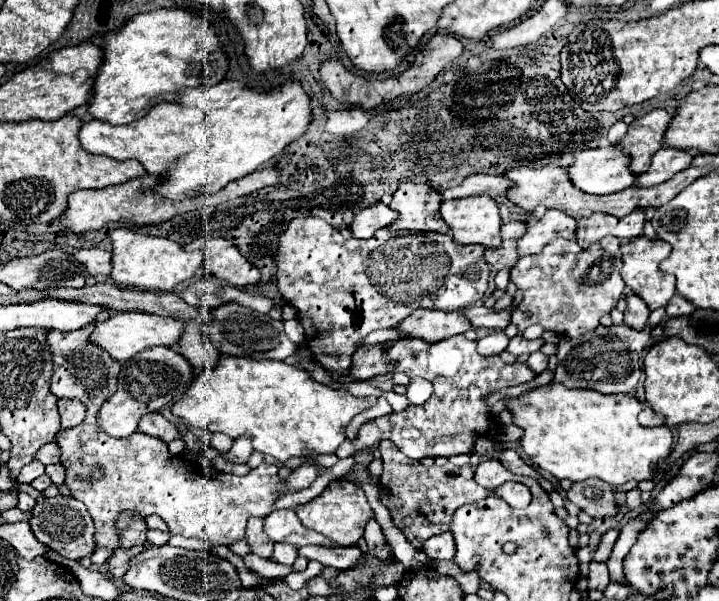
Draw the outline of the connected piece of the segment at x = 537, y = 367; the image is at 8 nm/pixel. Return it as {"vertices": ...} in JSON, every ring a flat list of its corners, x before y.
{"vertices":[[535,351,535,353,531,353,531,355,529,355,527,365,529,365,537,375,539,375,539,373,543,373,543,371,547,369,547,355,543,355,541,351]]}

